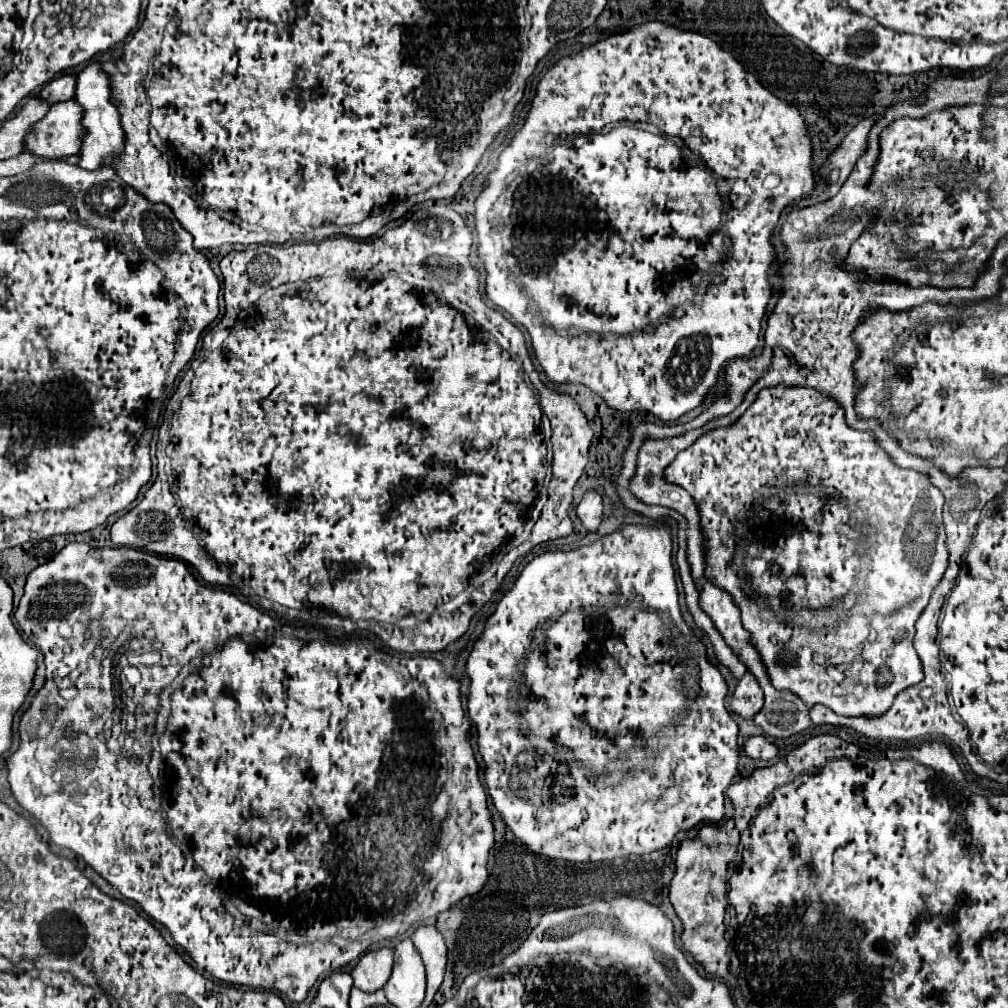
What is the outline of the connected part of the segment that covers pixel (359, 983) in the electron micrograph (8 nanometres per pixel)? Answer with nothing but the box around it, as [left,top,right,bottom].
[351,947,393,993]

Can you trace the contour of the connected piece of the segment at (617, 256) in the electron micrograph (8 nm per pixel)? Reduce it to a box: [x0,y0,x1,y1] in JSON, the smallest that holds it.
[475,21,815,421]

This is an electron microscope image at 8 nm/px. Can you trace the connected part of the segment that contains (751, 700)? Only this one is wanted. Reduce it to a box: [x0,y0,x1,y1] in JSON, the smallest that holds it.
[729,673,763,719]

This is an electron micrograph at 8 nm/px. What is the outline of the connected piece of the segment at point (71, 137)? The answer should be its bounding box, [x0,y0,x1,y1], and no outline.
[23,99,85,161]

